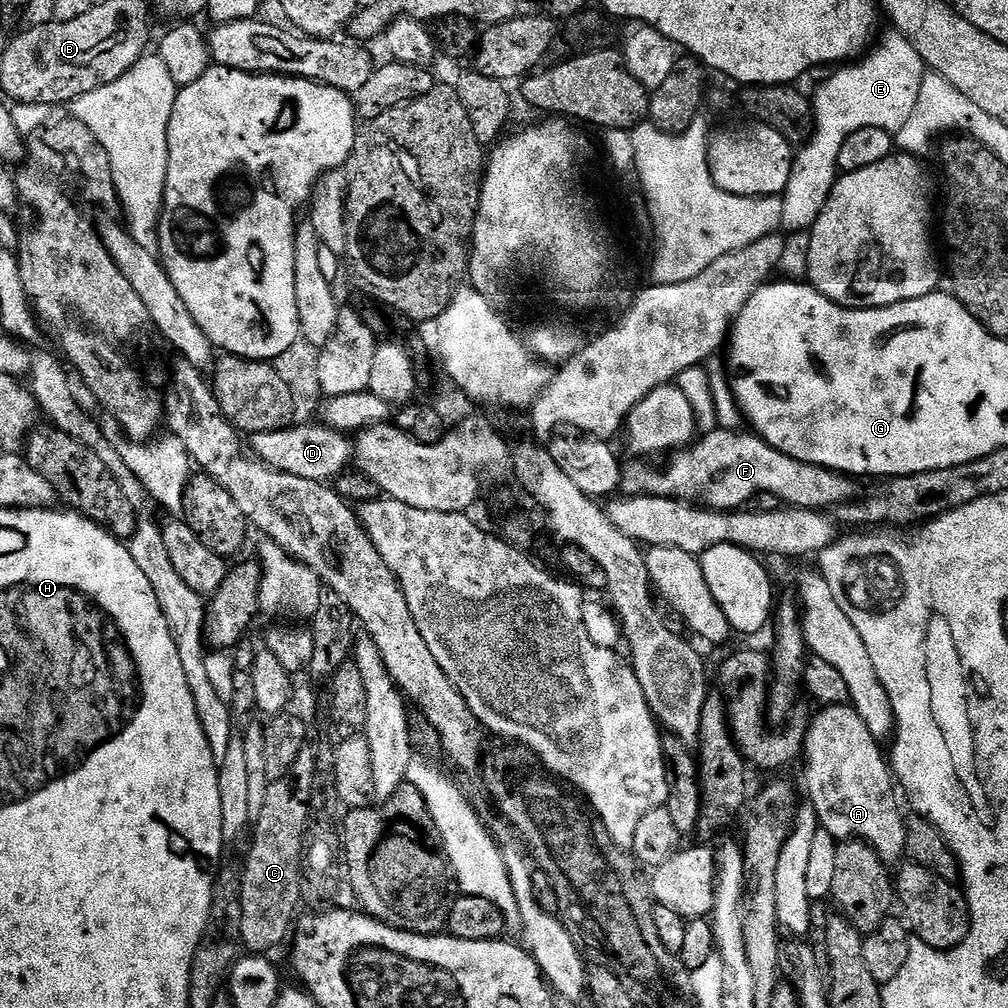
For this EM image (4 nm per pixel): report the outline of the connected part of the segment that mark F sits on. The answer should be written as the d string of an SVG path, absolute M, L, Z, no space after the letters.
M717 430L701 435L691 446L677 451L676 456L665 468L647 468L647 463L632 462L622 472L622 492L627 496L668 496L671 500L699 502L717 512L740 510L747 505L754 494L778 494L778 498L793 508L811 508L813 510L835 510L842 504L850 504L857 499L857 481L843 472L832 472L829 468L819 468L806 462L798 462L770 446L755 434L739 436L736 430Z

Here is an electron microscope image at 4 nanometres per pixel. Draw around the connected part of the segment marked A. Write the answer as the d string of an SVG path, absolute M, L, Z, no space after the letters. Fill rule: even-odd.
M851 703L835 704L829 708L820 708L817 713L816 717L813 715L811 719L809 719L808 733L804 735L804 751L802 753L802 765L804 764L804 788L808 791L808 796L806 796L807 803L811 804L812 809L816 811L816 817L820 820L820 827L825 828L837 842L864 840L880 855L880 859L884 861L885 865L899 865L901 861L905 859L906 820L903 815L900 817L900 804L896 801L896 792L898 796L898 788L894 783L894 773L890 767L889 761L886 759L885 753L884 756L880 753L880 748L882 748L881 741L876 740L874 734L870 734L870 729L867 728L866 722L862 722L862 718L858 718L858 714Z

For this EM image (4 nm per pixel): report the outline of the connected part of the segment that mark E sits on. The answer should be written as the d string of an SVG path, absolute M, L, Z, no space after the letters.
M888 30L863 58L840 66L812 100L816 130L811 140L795 153L790 164L786 190L782 193L782 228L785 233L808 232L832 193L838 179L842 142L854 130L877 128L898 133L910 119L918 101L919 84L926 73L922 58L901 32Z

